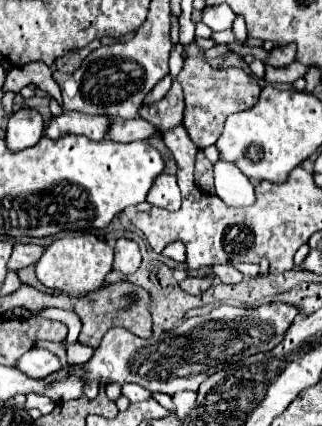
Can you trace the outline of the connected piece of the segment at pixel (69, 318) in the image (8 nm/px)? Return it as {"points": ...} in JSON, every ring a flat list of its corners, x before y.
{"points":[[49,308,49,310,43,310,39,316,43,316,43,318,51,318,51,320,59,320,59,322,65,322,68,327,68,334,66,337,67,342,73,344,78,340,81,331,81,320,79,320,73,312,65,312,65,310]]}

